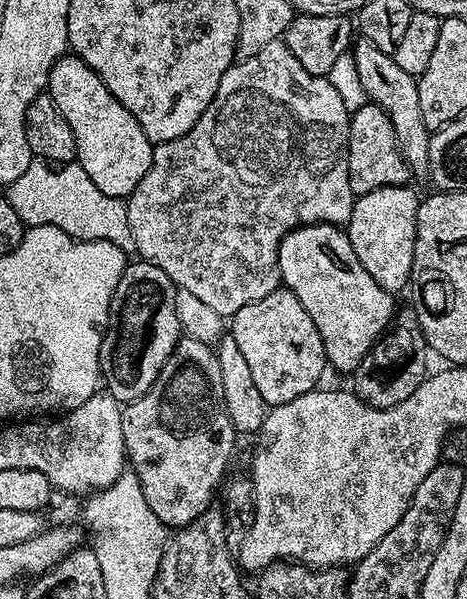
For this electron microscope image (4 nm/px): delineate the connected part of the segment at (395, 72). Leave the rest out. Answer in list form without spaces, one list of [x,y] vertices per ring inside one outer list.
[[[364,38],[358,39],[352,45],[351,55],[355,62],[355,71],[359,74],[359,82],[363,82],[366,101],[379,106],[387,114],[387,118],[391,118],[391,126],[395,126],[395,138],[399,142],[399,150],[407,162],[410,173],[428,173],[431,133],[427,130],[427,126],[423,126],[416,79],[396,64],[392,54],[379,50],[379,46],[371,46],[371,42],[367,42]]]

